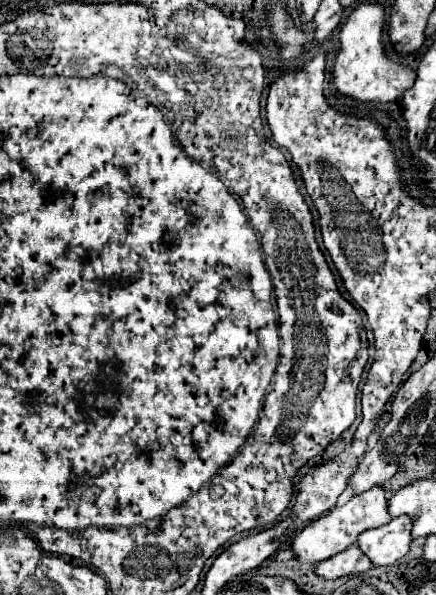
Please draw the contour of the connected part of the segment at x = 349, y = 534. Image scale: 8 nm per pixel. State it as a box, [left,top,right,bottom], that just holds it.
[293,486,391,564]

